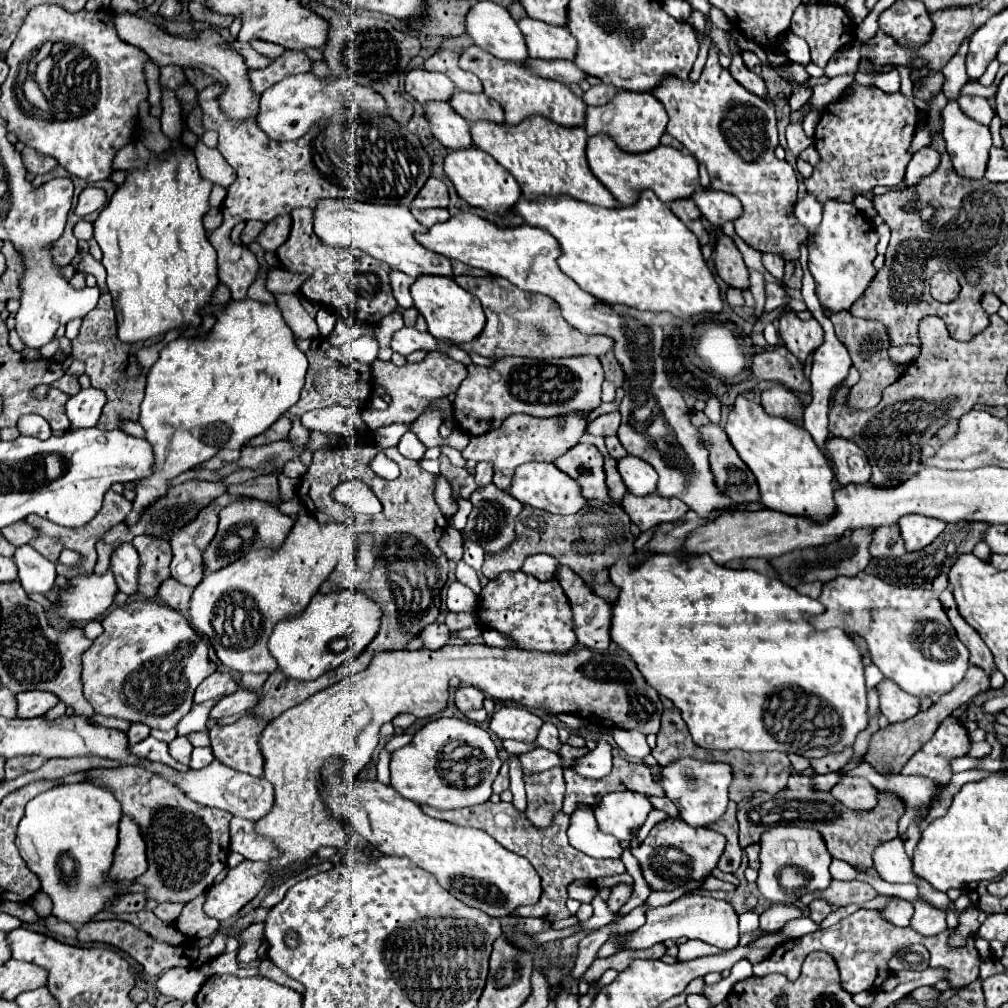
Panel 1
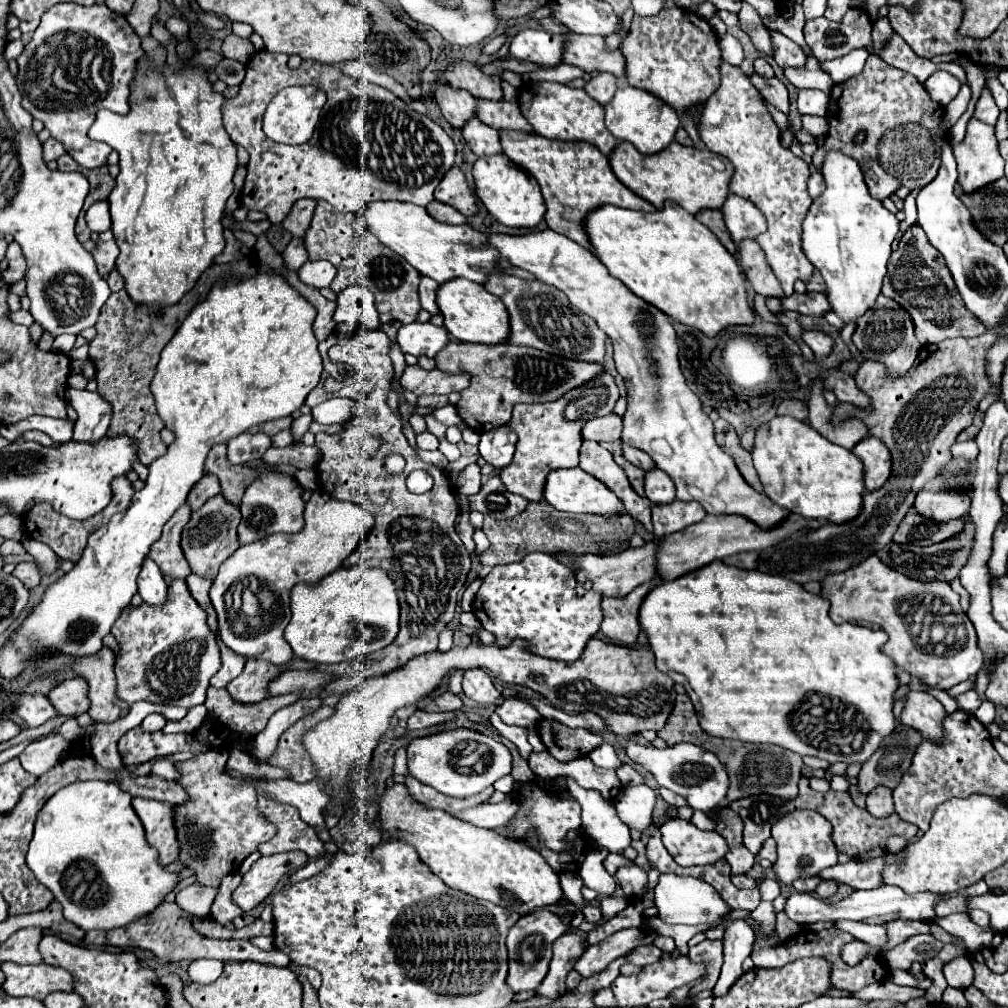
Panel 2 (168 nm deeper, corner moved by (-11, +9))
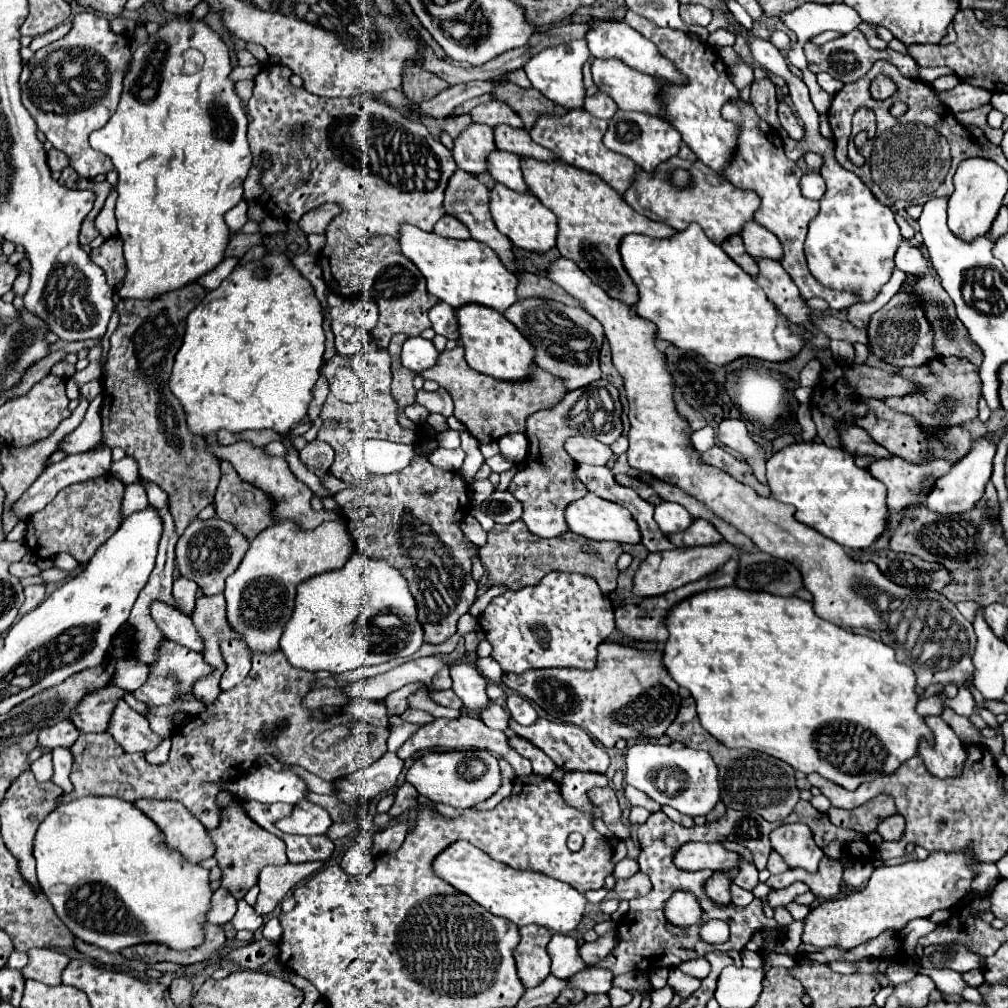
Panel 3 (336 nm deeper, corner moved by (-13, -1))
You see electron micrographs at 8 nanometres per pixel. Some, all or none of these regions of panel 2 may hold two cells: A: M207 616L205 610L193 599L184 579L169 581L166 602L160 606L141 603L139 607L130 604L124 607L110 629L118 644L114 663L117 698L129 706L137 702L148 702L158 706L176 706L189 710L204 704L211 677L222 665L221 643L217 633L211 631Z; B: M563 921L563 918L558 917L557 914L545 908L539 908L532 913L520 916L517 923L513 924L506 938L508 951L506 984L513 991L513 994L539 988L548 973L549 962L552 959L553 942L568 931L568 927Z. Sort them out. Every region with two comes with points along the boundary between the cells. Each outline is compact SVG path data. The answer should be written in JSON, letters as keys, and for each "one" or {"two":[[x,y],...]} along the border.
{"A":"one","B":"one"}

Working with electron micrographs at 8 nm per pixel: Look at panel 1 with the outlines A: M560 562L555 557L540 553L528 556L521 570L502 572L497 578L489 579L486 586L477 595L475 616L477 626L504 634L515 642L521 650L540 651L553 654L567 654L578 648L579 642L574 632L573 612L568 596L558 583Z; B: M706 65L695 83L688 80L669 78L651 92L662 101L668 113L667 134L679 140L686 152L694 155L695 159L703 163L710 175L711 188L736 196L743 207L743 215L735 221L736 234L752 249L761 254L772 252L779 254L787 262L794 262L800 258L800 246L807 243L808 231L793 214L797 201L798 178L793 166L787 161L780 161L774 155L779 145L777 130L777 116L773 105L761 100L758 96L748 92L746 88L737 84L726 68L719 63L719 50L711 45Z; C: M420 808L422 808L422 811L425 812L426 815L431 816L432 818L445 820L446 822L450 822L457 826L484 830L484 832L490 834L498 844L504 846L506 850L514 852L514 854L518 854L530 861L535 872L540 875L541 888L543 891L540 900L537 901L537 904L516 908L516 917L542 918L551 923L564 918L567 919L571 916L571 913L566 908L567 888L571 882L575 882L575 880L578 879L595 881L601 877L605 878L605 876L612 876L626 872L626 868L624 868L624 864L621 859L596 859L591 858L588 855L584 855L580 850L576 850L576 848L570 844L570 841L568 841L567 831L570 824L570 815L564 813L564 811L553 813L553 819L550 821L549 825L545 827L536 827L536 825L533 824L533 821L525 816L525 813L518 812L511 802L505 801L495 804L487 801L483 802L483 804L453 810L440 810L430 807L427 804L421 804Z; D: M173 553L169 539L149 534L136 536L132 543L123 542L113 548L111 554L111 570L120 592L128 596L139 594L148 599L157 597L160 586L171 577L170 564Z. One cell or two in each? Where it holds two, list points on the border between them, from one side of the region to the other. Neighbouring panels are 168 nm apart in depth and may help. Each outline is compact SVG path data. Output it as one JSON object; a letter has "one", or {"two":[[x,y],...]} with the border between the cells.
{"A":{"two":[[521,570],[532,573],[544,582],[556,581]]},"B":"one","C":"one","D":{"two":[[132,543],[139,559],[139,591]]}}

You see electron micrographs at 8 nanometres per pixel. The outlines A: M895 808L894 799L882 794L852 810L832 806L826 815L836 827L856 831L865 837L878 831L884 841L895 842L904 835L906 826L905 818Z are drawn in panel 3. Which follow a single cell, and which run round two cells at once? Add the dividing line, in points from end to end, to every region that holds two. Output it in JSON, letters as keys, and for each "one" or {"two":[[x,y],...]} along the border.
{"A":{"two":[[897,814],[893,813],[890,816],[886,816],[877,825],[878,830]]}}

